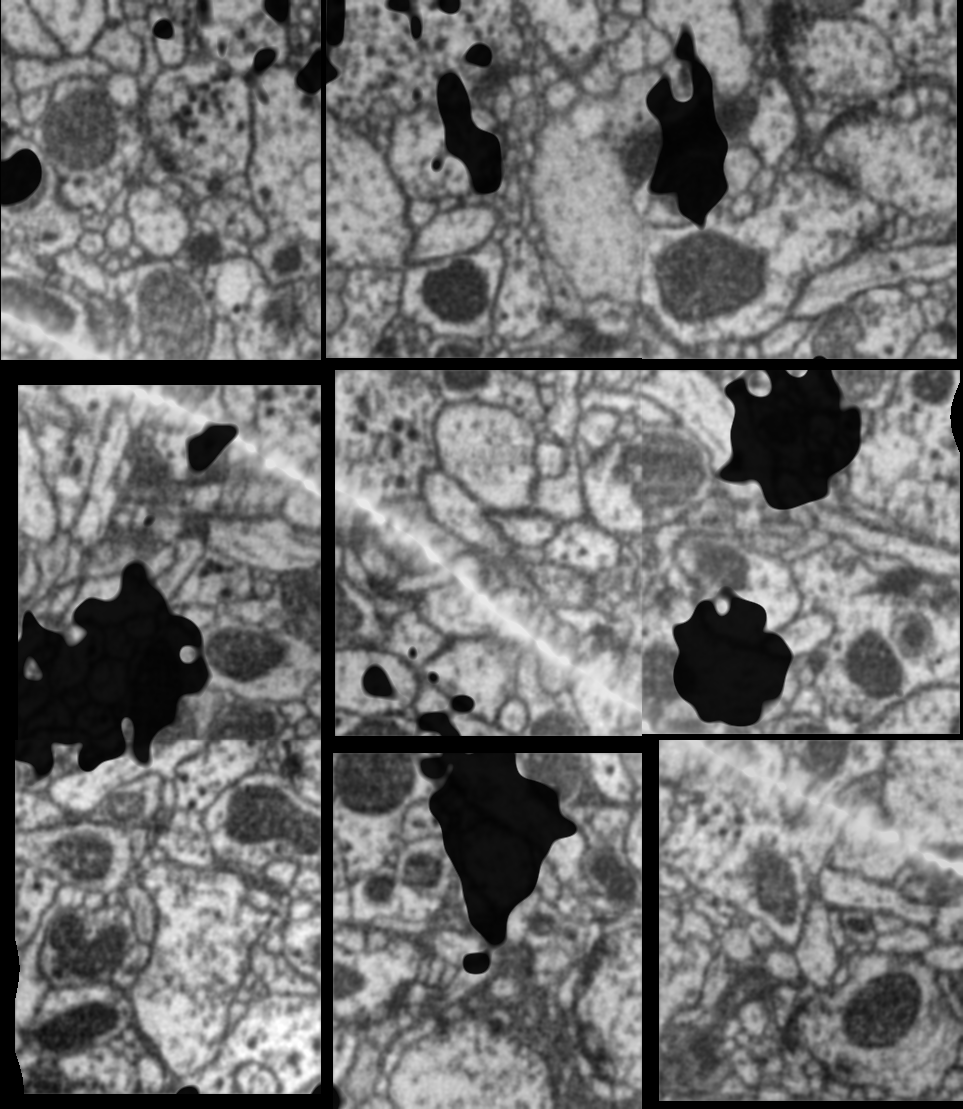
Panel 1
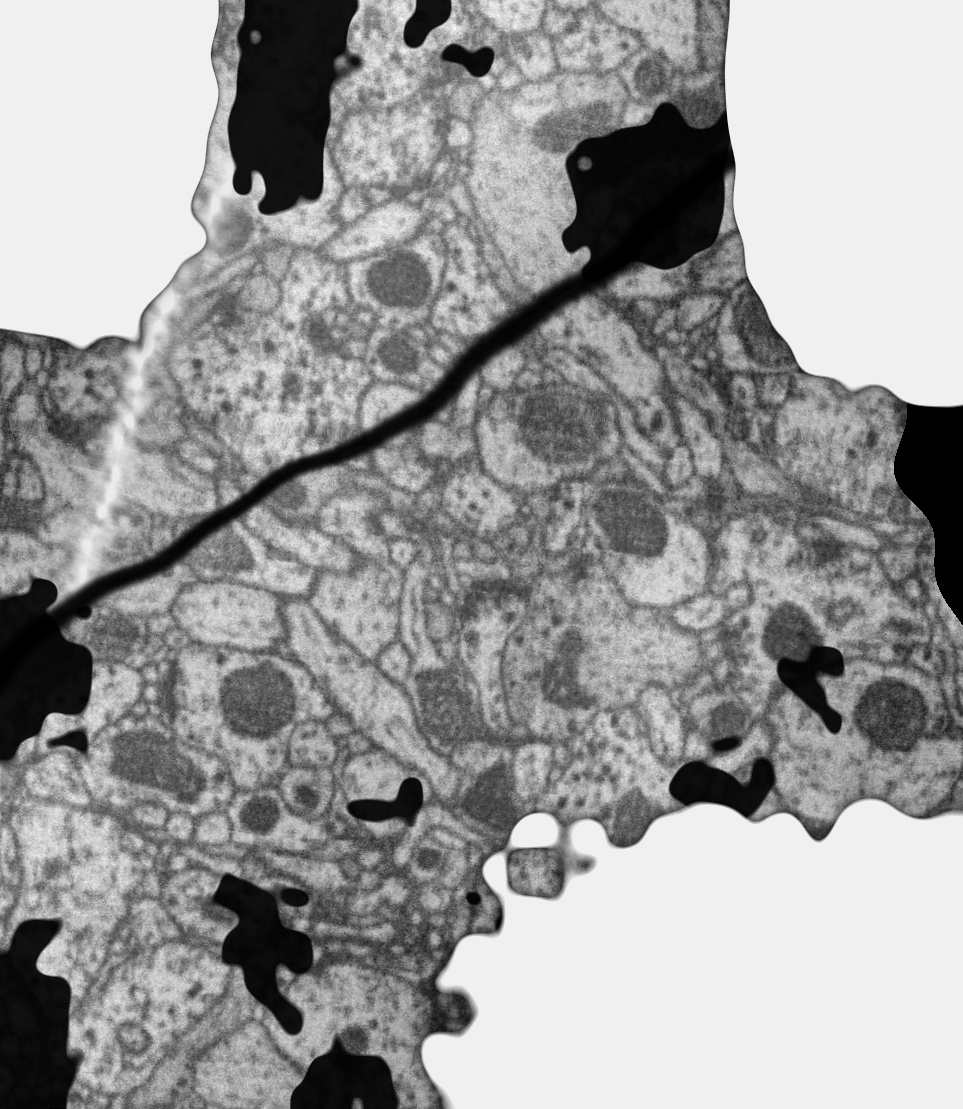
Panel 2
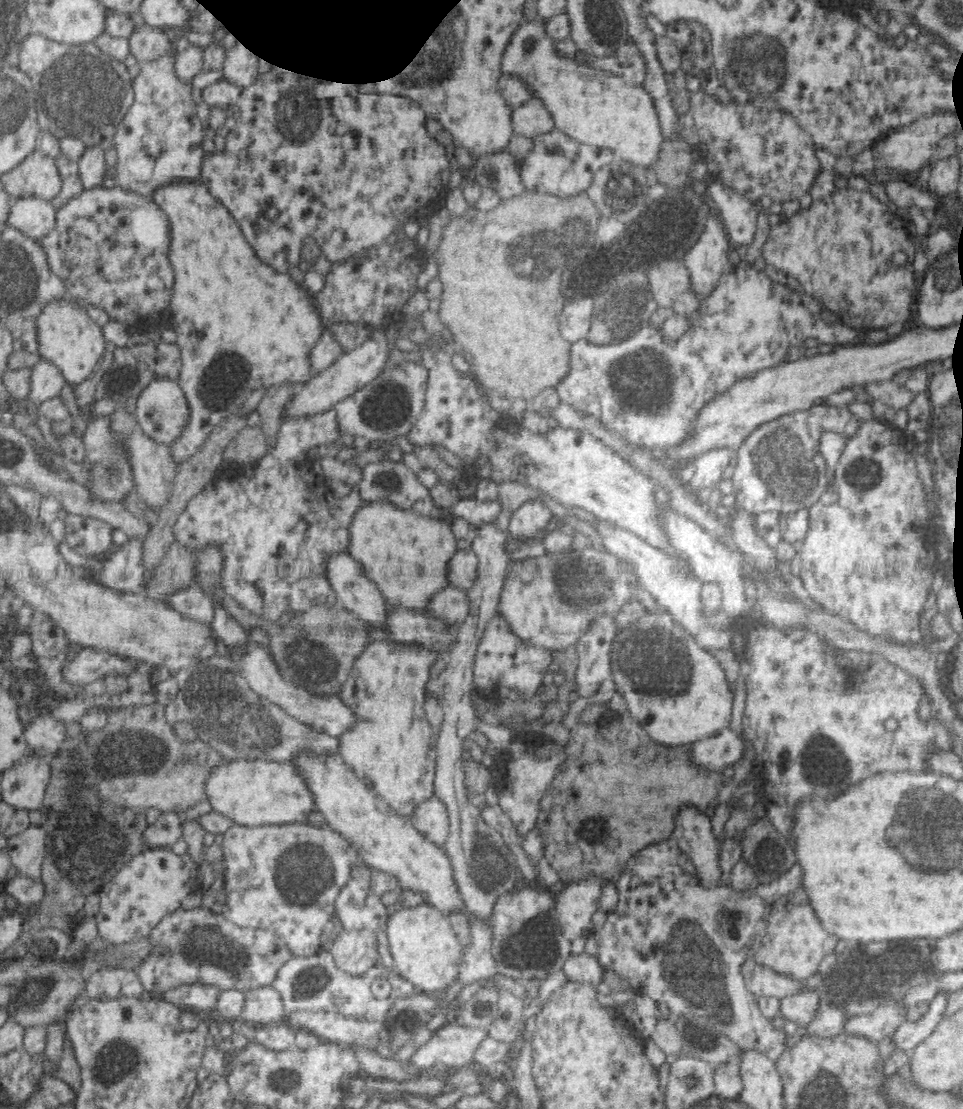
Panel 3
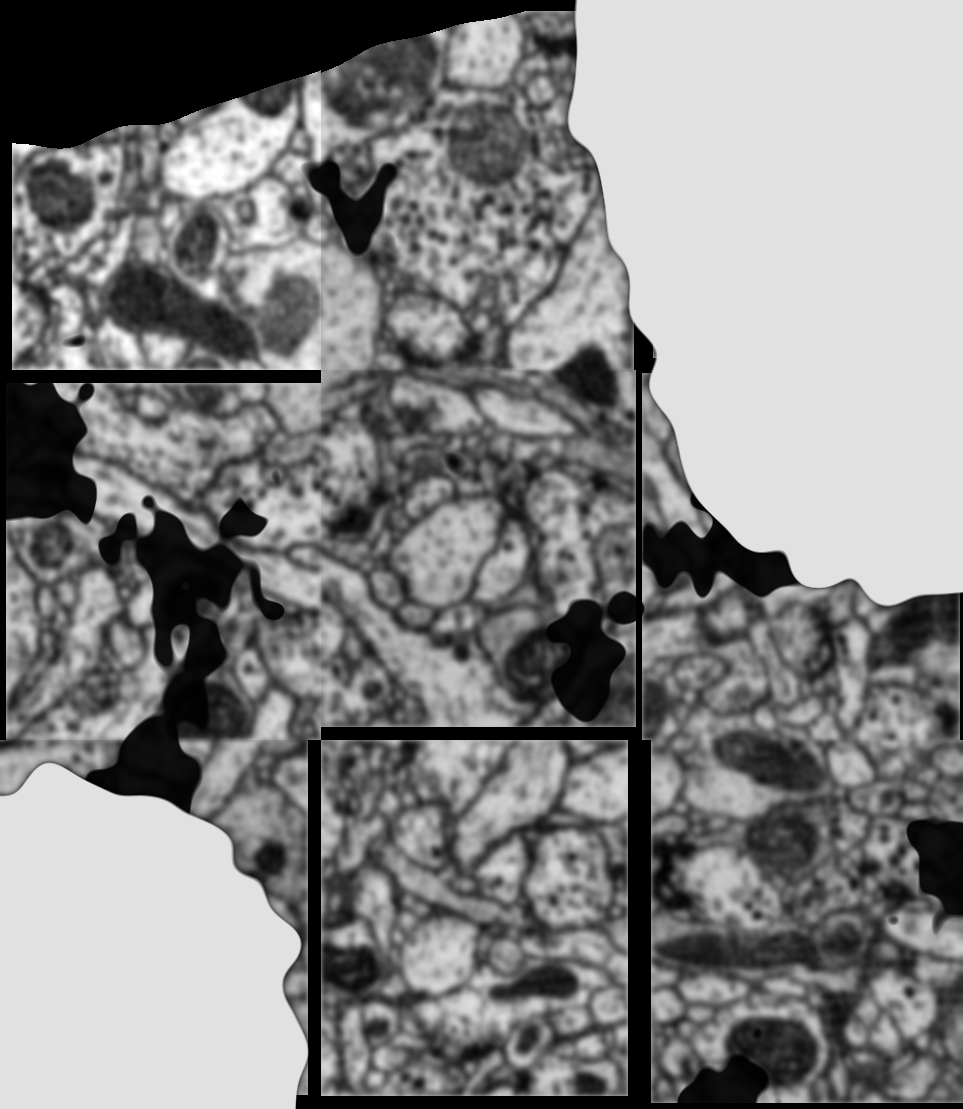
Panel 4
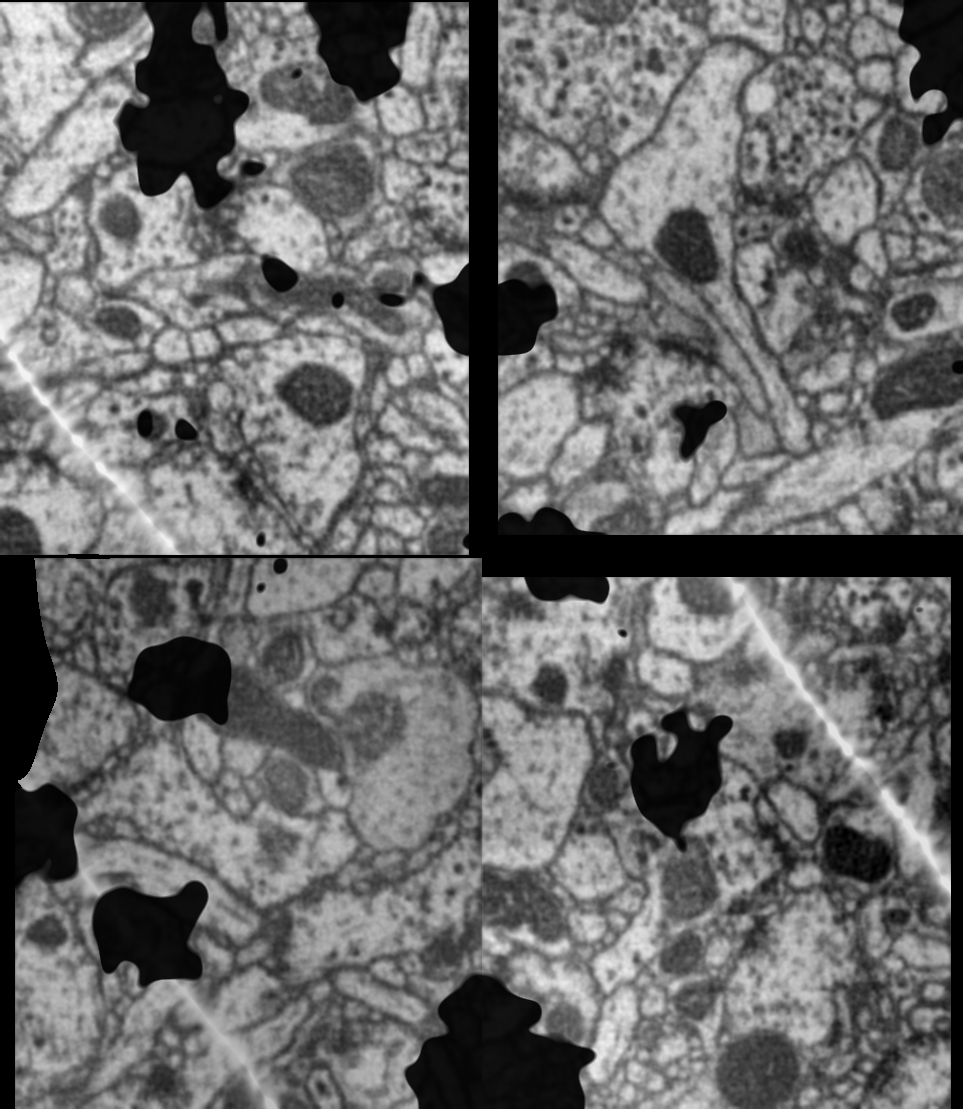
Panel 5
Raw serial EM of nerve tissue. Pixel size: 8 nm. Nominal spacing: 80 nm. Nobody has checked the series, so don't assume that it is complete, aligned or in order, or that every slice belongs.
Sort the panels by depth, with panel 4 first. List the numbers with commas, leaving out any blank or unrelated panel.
4, 5, 3, 2, 1

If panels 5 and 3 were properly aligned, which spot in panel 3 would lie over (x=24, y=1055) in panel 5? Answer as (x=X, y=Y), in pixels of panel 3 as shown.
(x=884, y=592)

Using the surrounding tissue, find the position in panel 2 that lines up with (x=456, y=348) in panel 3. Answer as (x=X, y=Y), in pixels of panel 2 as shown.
(x=473, y=223)

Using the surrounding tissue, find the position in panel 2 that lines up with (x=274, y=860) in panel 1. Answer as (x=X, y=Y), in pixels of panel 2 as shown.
(x=151, y=806)

